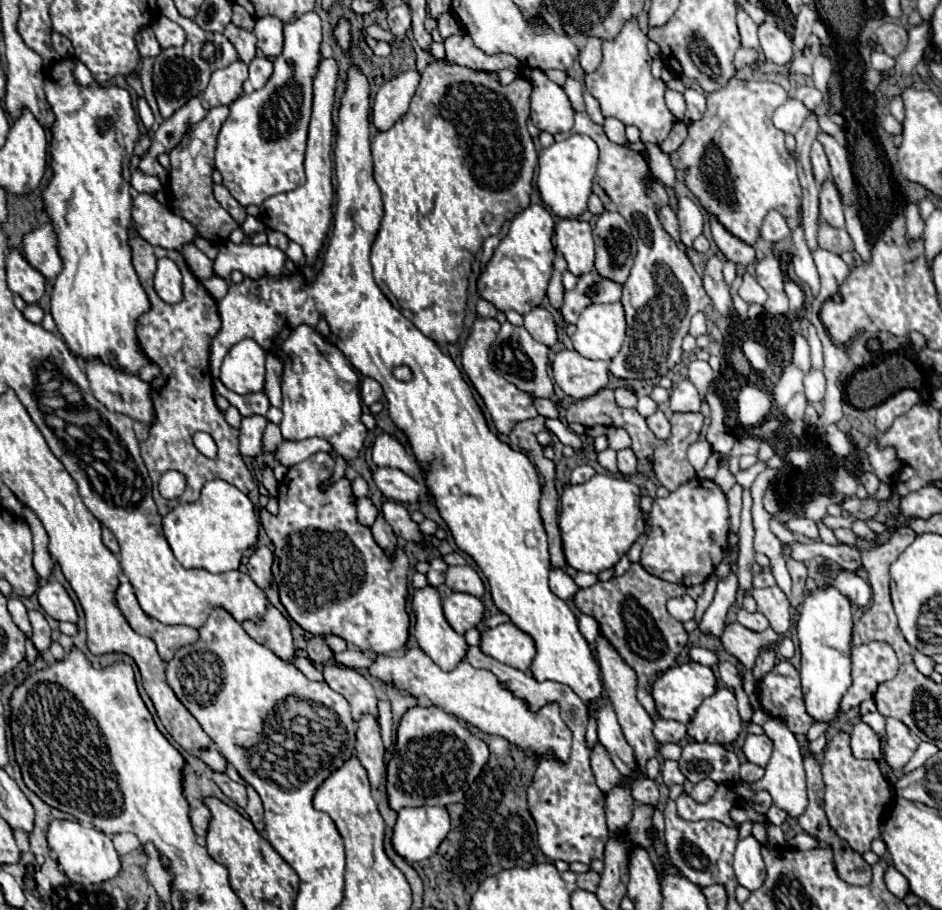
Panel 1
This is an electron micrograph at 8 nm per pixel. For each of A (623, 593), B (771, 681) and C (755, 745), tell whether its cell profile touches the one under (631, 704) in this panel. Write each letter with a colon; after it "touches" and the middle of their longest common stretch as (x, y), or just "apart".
A: touches (633, 670)
B: apart
C: apart

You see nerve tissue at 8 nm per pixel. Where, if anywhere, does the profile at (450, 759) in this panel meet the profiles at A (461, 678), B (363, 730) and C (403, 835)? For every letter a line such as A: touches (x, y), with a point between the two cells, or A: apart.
A: touches (448, 712)
B: touches (385, 772)
C: touches (422, 806)

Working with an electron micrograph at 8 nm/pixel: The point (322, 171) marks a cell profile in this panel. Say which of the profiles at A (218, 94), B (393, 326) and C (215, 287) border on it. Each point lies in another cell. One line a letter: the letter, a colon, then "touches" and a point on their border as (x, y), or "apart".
A: apart
B: touches (333, 174)
C: apart

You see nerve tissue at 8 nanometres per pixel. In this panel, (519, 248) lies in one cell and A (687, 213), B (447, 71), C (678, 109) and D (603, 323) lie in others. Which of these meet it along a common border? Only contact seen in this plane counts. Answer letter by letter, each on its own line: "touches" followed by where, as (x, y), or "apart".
A: apart
B: touches (521, 211)
C: apart
D: apart

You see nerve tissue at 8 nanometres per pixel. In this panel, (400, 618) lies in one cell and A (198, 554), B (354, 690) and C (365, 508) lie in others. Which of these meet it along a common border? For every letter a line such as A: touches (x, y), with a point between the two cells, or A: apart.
A: touches (259, 519)
B: apart
C: touches (357, 519)

